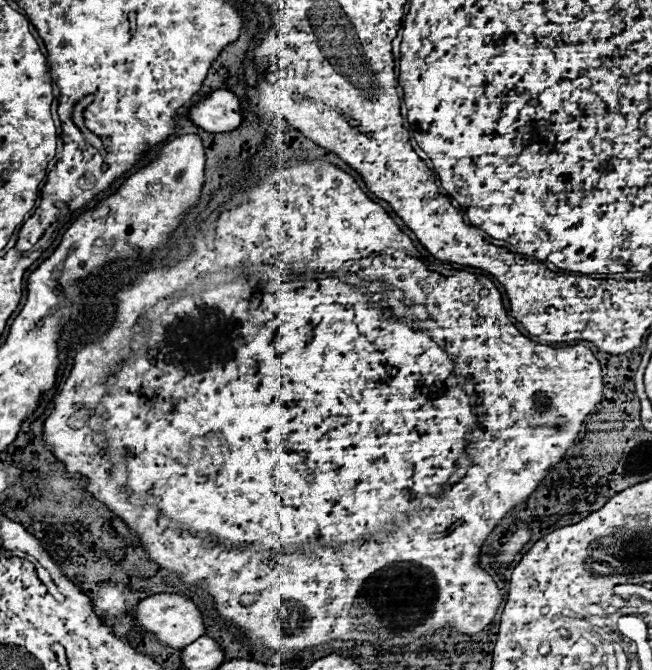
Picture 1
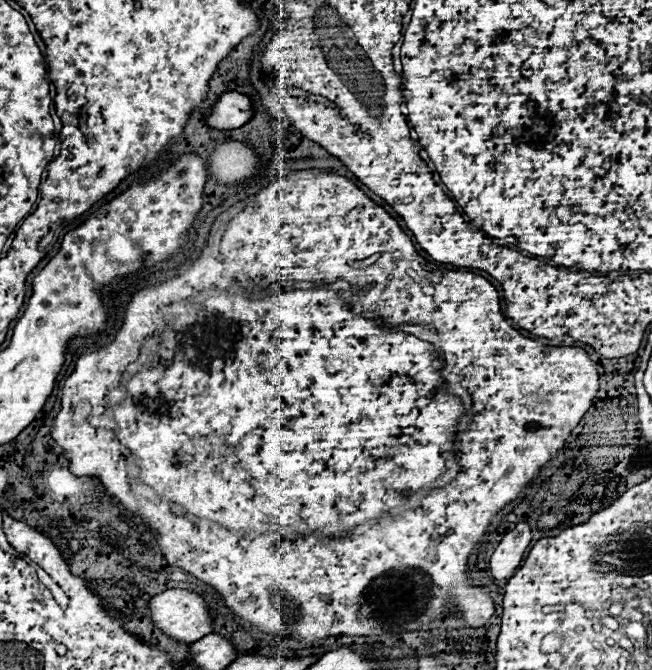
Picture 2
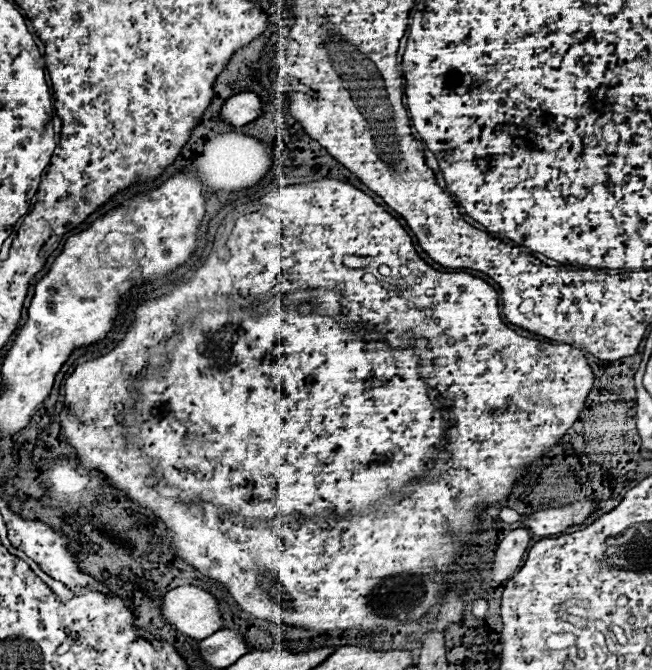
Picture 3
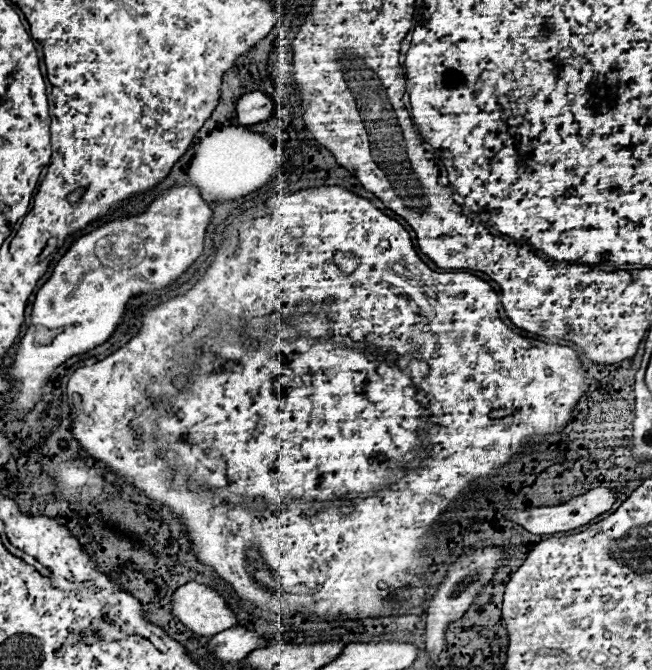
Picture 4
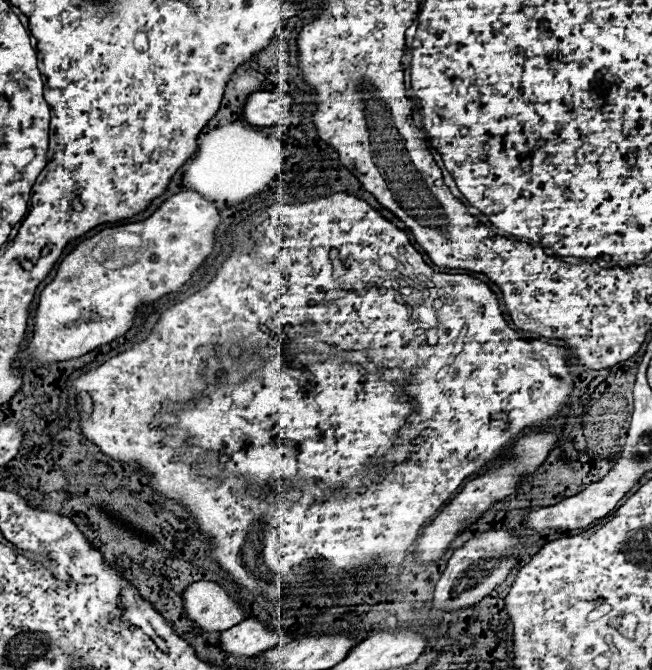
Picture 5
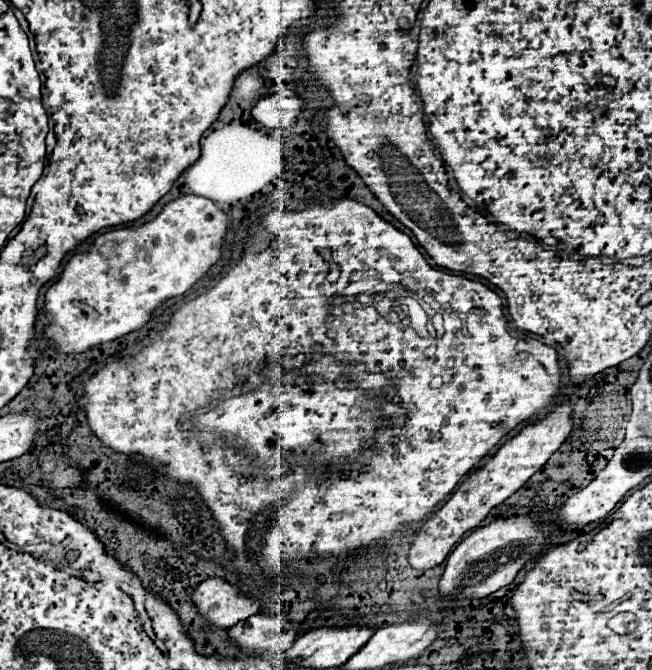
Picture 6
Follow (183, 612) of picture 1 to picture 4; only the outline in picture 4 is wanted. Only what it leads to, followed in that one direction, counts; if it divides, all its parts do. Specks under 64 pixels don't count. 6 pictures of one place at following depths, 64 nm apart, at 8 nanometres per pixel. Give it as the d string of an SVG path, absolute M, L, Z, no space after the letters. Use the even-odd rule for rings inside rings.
M198 582L176 588L172 614L198 636L214 636L236 624L236 616L226 608L222 596Z

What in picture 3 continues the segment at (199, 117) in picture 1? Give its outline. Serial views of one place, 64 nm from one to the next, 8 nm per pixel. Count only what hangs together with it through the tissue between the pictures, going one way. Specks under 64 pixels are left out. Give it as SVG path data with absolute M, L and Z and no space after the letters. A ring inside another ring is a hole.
M240 92L224 100L220 120L230 126L244 126L262 114L260 98L252 92Z

